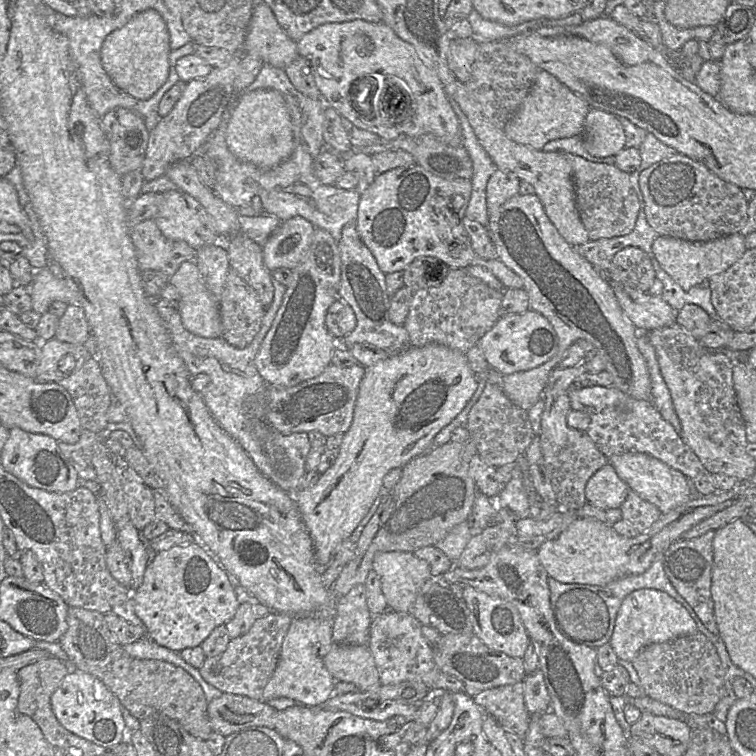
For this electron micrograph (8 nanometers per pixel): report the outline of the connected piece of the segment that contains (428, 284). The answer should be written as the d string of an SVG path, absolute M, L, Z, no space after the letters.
M420 256L403 270L403 285L413 293L437 287L446 278L450 267L436 257Z

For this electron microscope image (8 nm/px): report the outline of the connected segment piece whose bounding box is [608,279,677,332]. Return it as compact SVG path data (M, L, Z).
M608 280L619 305L638 330L648 332L676 322L677 311L661 295L651 295Z

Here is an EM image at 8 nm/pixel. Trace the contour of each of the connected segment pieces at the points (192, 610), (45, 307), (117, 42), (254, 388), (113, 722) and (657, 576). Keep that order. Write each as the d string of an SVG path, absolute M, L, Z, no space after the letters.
M196 540L189 545L174 546L162 552L149 549L149 563L143 581L137 589L132 590L134 610L146 629L146 636L156 644L178 653L186 648L200 646L216 627L225 625L233 618L240 605L227 572L198 542L199 540Z
M47 267L34 271L34 277L29 289L32 310L39 314L49 312L50 305L55 301L64 302L68 305L79 305L79 289L75 281L70 277L57 278Z
M154 9L137 13L123 27L110 33L104 40L101 65L120 90L141 100L149 99L169 76L170 37L165 21Z
M274 279L273 285L273 300L265 309L259 331L245 348L236 348L222 337L205 338L190 333L183 327L178 311L170 316L166 328L175 351L189 372L190 379L201 373L210 377L209 384L200 395L214 419L244 448L264 476L282 490L295 493L299 491L300 481L307 473L306 459L311 448L308 433L282 434L267 422L264 401L267 384L255 365L260 344L273 323L286 290L286 286Z
M70 670L51 698L59 723L73 734L101 747L114 747L127 739L123 707L106 685L89 673Z
M663 553L657 554L644 572L617 578L606 585L561 583L549 577L548 586L550 604L559 633L577 644L595 649L609 642L622 601L638 589L651 588L666 592L689 612L693 620L696 618L689 604L669 581L663 567Z

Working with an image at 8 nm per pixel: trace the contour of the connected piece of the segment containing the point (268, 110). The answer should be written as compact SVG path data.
M269 89L242 93L227 123L225 140L237 159L259 169L271 169L287 160L294 150L294 134L282 95Z

